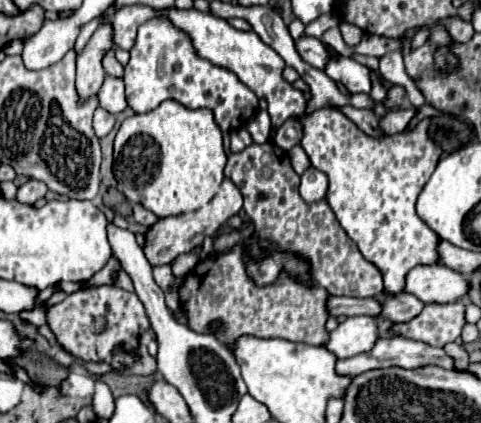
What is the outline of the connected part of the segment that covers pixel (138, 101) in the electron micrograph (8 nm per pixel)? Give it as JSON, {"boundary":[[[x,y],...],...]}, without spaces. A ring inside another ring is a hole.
{"boundary":[[[152,18],[150,22],[144,22],[138,28],[138,38],[134,48],[130,50],[130,62],[124,68],[122,80],[126,84],[126,102],[134,112],[150,112],[164,100],[178,100],[180,104],[192,110],[196,108],[212,110],[214,120],[222,132],[244,128],[250,116],[258,110],[258,96],[246,84],[242,84],[236,74],[198,58],[194,54],[194,48],[190,46],[190,38],[186,38],[186,34],[182,34],[182,30],[178,30],[176,26],[170,26],[166,18]]]}

